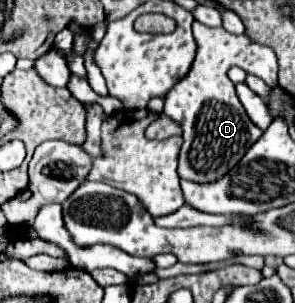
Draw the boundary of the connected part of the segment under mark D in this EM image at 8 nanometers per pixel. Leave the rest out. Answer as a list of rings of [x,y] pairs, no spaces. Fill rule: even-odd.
[[[194,22],[192,30],[198,42],[196,60],[190,74],[182,78],[182,82],[178,82],[170,94],[166,94],[164,114],[178,122],[184,130],[184,142],[178,156],[178,176],[196,184],[210,184],[226,176],[248,152],[248,148],[262,136],[262,130],[254,126],[250,118],[246,118],[246,112],[234,94],[234,84],[228,78],[228,70],[232,66],[240,66],[246,72],[270,82],[270,86],[276,86],[278,62],[272,48],[262,46],[246,36],[234,36],[224,28],[208,28],[200,22]]]

